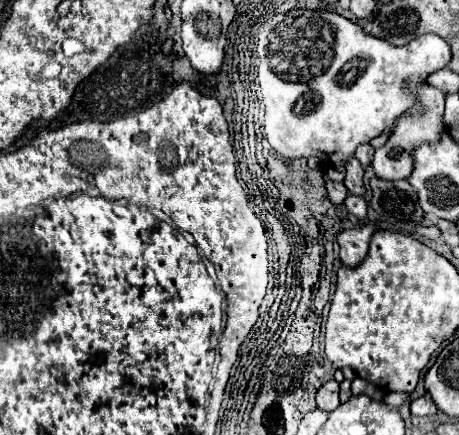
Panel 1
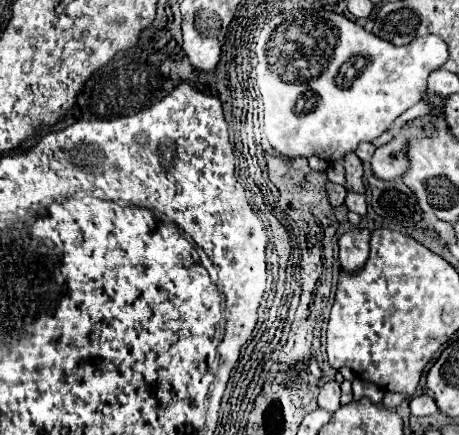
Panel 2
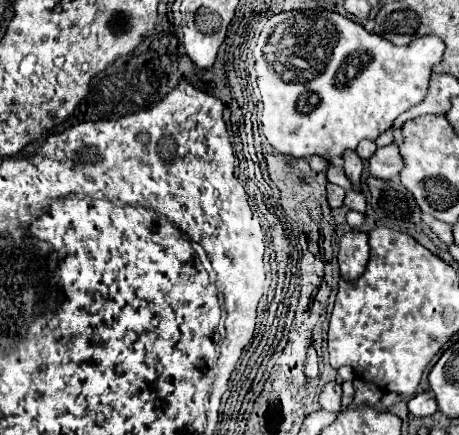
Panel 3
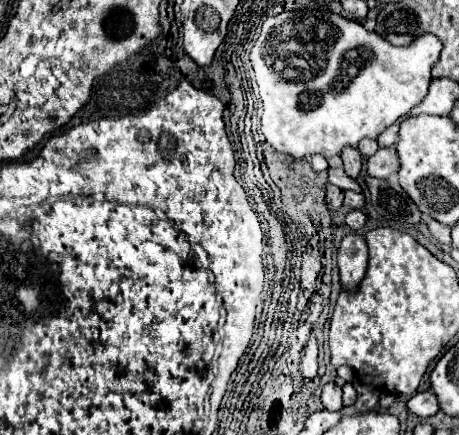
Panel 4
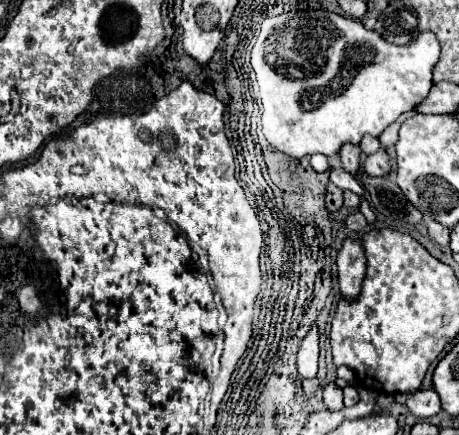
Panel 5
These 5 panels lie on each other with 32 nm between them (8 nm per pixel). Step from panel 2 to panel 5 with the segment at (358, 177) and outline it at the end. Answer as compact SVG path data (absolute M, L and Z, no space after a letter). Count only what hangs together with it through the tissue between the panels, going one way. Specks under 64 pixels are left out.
M346 144L342 150L340 150L340 158L342 158L342 166L346 172L350 172L352 176L358 174L360 170L360 160L362 160L362 152L358 146L352 146L352 144Z

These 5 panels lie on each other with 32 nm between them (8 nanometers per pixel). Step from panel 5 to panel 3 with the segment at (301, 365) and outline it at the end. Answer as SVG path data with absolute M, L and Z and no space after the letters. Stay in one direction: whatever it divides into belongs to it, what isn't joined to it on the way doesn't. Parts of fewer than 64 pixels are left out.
M312 346L308 348L308 358L306 358L306 362L304 362L304 372L306 372L306 376L310 376L310 378L316 378L320 375L318 356L316 356L316 350L314 350Z

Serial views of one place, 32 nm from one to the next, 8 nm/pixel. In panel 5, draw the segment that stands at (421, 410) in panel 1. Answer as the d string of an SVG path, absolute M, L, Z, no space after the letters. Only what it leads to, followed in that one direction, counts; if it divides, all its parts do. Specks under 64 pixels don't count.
M418 390L406 396L394 396L396 402L408 406L408 410L418 418L430 418L440 412L440 400L434 390Z

